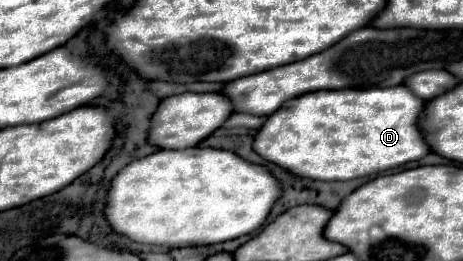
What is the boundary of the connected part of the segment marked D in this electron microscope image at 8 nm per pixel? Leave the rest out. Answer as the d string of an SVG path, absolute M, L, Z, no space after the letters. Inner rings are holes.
M403 85L307 93L267 117L253 139L253 151L293 175L317 181L375 175L431 153L415 125L423 107L425 101Z

